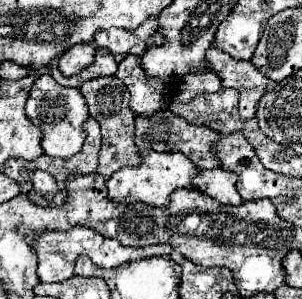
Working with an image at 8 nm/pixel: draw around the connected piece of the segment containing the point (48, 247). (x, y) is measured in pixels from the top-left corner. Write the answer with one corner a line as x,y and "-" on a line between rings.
71,227
69,231
43,231
35,241
33,241
33,249
37,253
39,259
39,267
37,267
37,275
41,281
47,283
55,283
55,281
65,281
67,277
73,277
73,265
77,255
87,255
95,265
111,269
111,267
119,267
137,259
145,259
145,257
161,257
161,255
171,255
171,245
151,245
151,247
123,247
119,241
103,237
99,233
95,233
93,229
87,227

